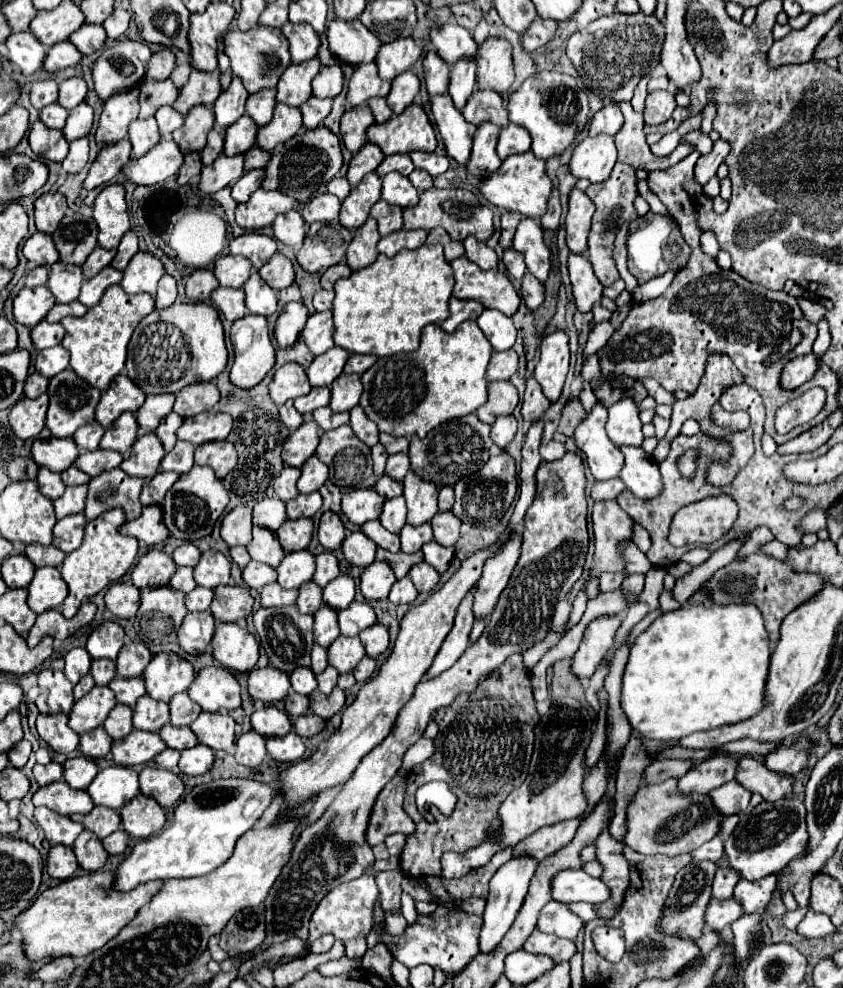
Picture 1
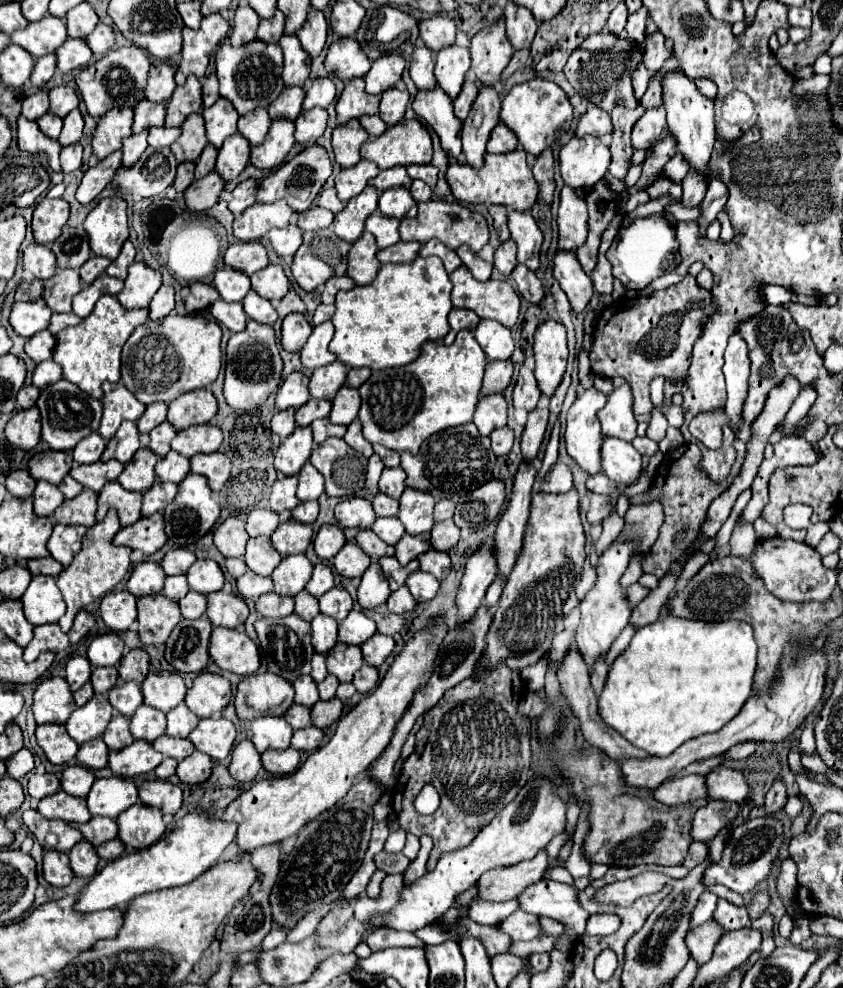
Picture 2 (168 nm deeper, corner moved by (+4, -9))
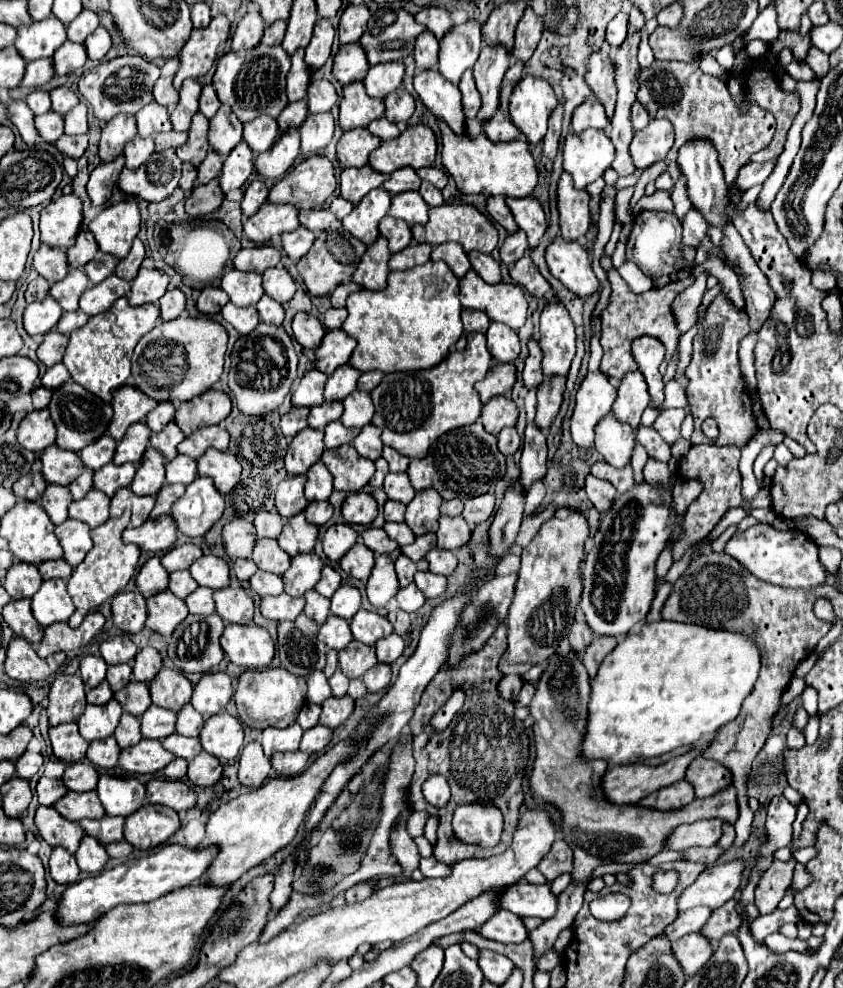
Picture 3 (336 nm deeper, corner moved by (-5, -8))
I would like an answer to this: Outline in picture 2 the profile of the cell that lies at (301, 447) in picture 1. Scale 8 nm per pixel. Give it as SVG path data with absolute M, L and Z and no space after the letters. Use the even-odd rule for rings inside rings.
M296 428L278 448L276 458L274 458L274 466L276 470L290 470L292 474L298 474L300 468L306 464L306 460L310 458L314 440L312 440L312 428Z

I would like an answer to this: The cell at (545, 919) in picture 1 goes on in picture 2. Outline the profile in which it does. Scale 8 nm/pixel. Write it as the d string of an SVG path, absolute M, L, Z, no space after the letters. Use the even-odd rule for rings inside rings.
M516 910L508 918L504 918L500 930L506 932L512 940L534 940L542 934L540 918L524 910Z

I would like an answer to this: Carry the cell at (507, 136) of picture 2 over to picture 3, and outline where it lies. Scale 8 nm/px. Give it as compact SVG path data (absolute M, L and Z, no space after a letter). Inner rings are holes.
M497 111L493 115L493 119L481 123L481 127L483 127L485 135L491 141L513 141L519 135L519 129L511 123L511 119L509 119L509 115L505 111Z

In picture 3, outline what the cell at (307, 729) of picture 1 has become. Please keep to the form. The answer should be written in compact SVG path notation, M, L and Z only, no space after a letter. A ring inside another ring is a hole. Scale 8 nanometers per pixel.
M317 725L317 727L309 729L309 731L305 731L299 749L305 751L305 753L317 753L317 751L325 749L331 743L331 737L333 737L333 731L329 727Z

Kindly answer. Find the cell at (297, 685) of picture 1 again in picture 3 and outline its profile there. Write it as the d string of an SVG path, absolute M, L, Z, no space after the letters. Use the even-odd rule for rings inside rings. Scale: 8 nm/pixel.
M315 671L313 675L307 677L307 701L309 703L323 703L325 699L331 697L331 687L327 683L327 677L323 675L323 671Z

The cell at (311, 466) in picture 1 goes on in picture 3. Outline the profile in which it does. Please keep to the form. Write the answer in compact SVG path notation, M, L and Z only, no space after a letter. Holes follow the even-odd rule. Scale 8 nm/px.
M317 461L307 471L307 485L305 485L305 497L307 501L327 501L333 493L333 477L329 469Z

